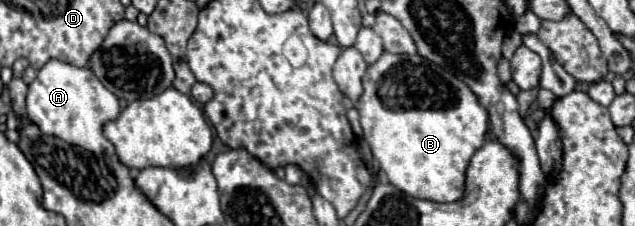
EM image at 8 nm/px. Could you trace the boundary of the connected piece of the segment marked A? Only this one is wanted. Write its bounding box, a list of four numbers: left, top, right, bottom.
[26,60,120,156]

